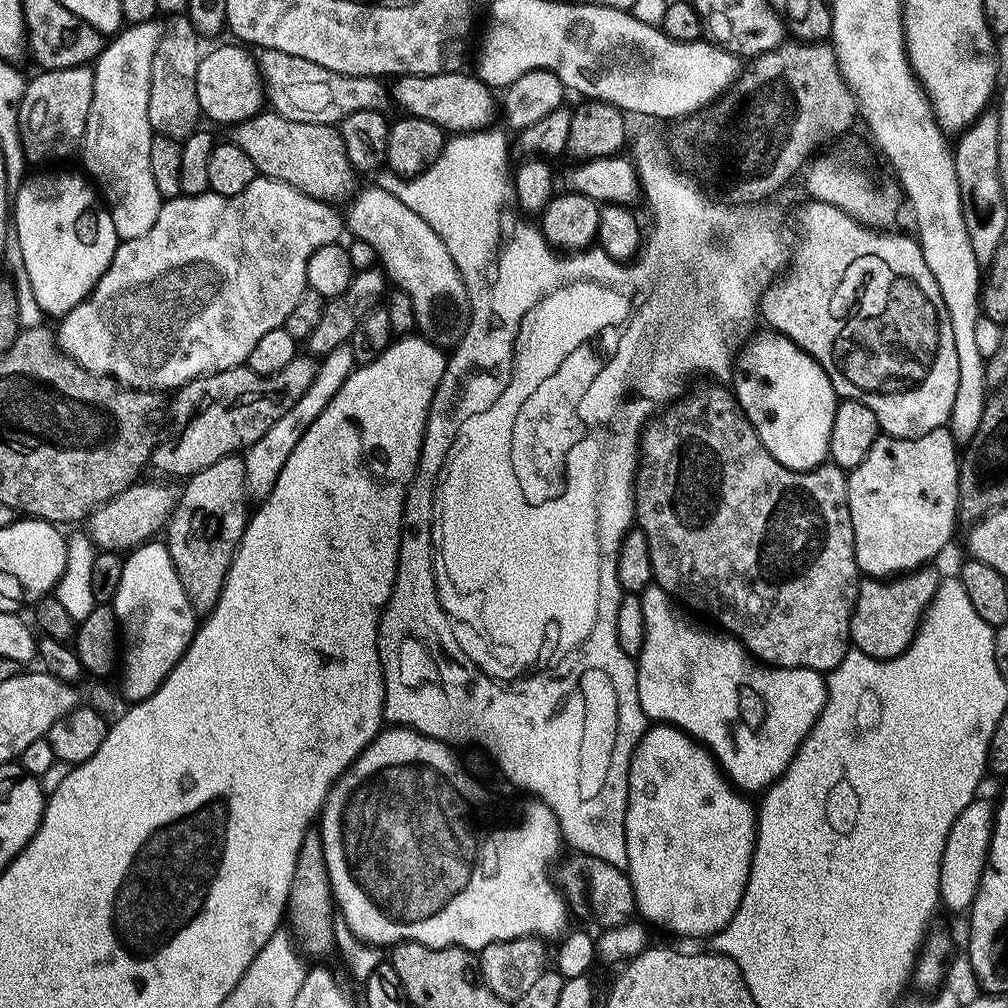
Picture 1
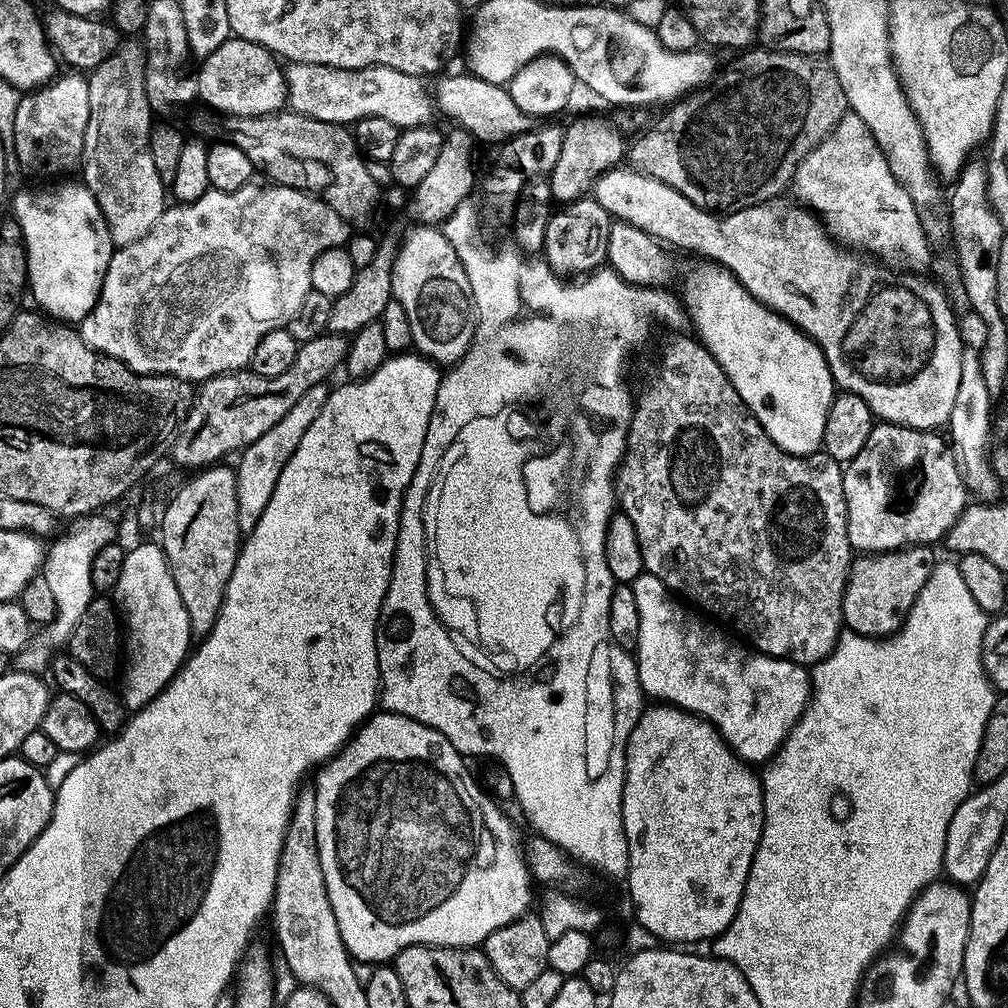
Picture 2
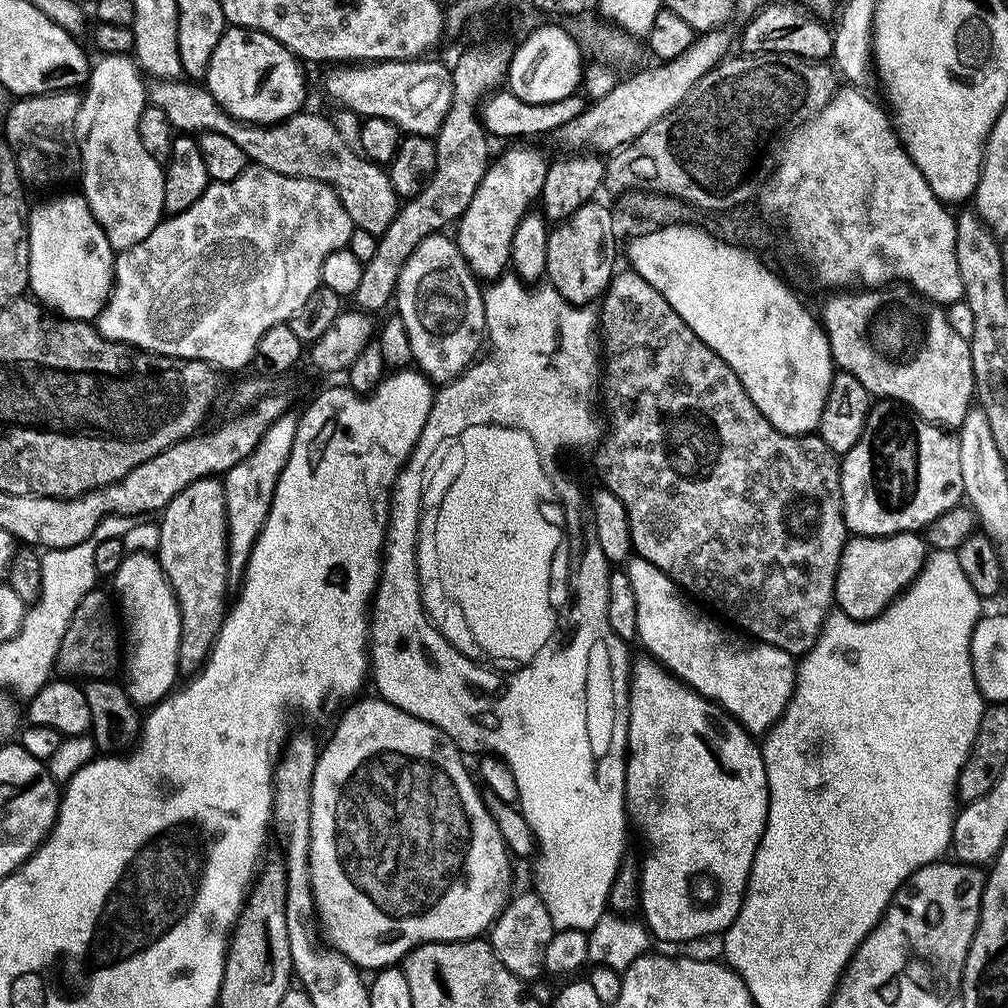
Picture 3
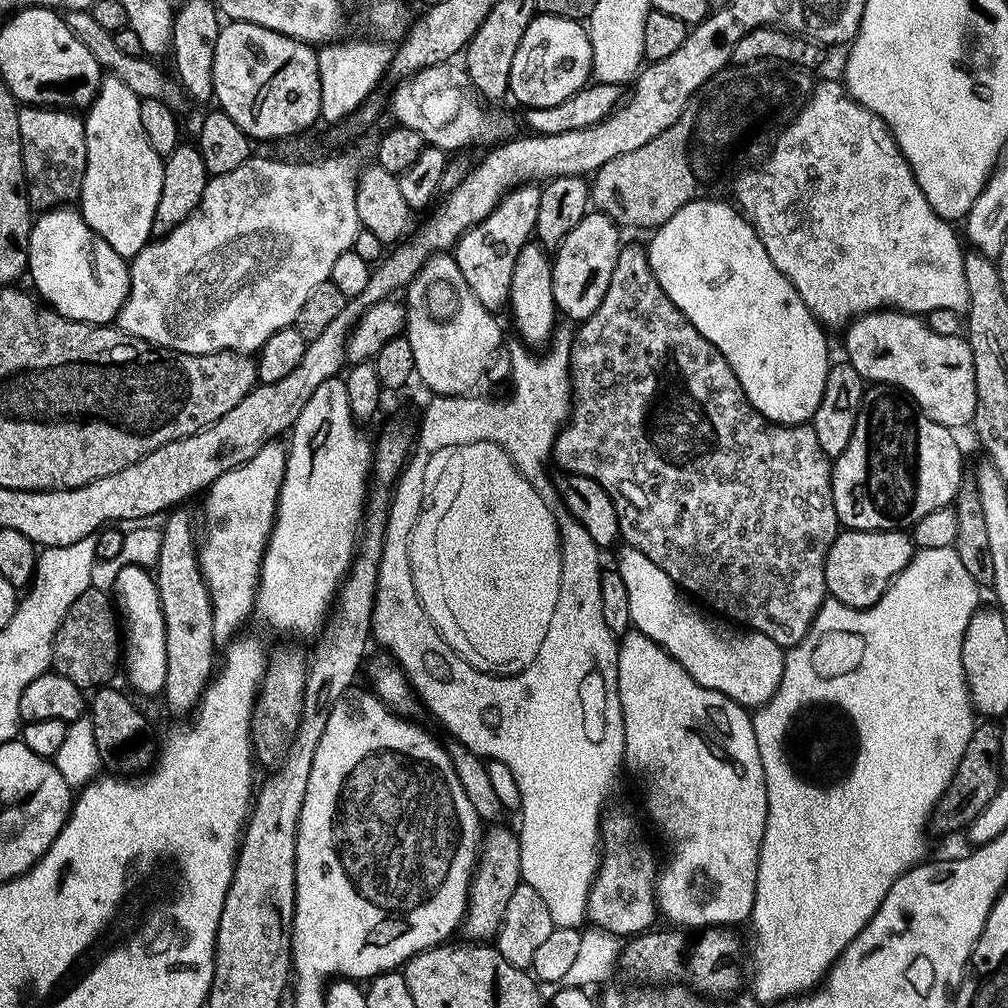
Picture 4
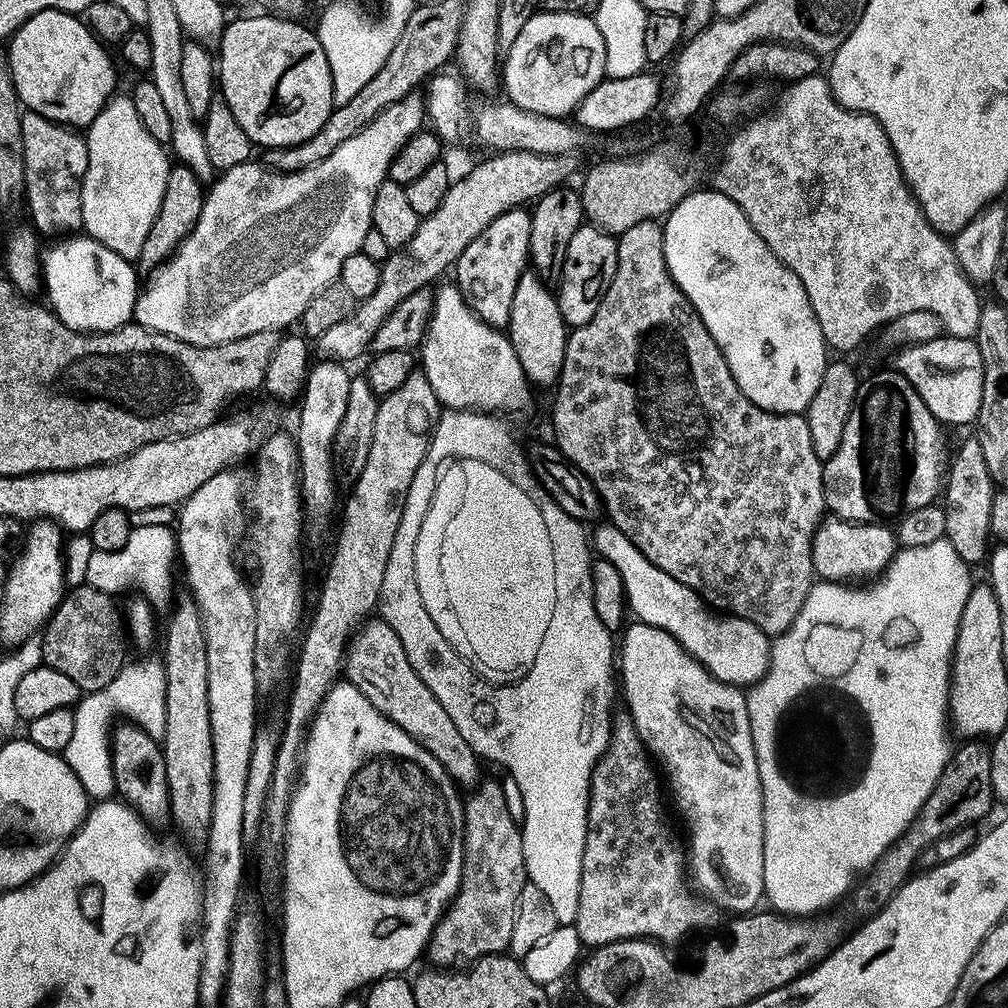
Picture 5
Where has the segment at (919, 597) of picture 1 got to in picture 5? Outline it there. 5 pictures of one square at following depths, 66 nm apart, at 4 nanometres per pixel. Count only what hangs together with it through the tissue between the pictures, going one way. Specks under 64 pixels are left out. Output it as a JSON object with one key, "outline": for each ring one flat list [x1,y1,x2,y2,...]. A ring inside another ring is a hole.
{"outline":[[829,515,812,535,812,571,824,582,868,582,880,575,898,551,896,533,884,522,861,524]]}

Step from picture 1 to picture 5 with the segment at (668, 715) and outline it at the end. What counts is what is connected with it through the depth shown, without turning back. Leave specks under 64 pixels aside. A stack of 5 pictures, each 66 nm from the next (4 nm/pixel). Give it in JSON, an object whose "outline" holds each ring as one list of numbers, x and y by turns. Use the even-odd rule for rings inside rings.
{"outline":[[604,522,600,526,596,533,591,533,591,543,603,559,618,566,627,607,639,623,658,626,669,632,716,680,751,686,766,675,768,657,772,655,768,633,740,616,721,614,705,606,694,589,670,578,666,570,658,570,658,566,654,566,654,562,650,562,646,554,642,554,642,550,638,550,638,546,634,546,634,542,630,542,630,538,626,538,626,534,622,534,615,524]]}

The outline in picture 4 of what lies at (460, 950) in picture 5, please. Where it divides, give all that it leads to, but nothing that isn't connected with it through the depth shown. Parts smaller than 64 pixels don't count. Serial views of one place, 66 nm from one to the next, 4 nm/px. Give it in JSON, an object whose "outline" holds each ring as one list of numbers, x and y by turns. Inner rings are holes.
{"outline":[[492,826,492,828,483,833,482,843,480,846,480,854,478,857,478,863,476,865,476,871,472,873,472,885,468,887,468,909,464,912,464,919,462,921,462,933,464,932,463,939,468,942,492,942,495,941,500,929,504,926,504,919,508,913,508,907,510,906,510,894,514,894,514,890,522,883,520,878,520,838,515,831,512,832,508,828,496,828,500,826]]}

